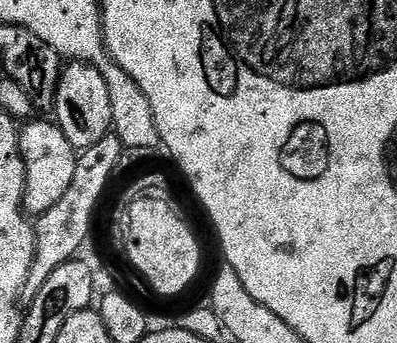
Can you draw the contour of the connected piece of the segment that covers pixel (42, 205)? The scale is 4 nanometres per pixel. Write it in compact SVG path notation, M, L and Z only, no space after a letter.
M38 117L27 122L18 132L18 153L26 170L22 207L30 217L48 213L48 209L52 209L52 205L56 205L56 201L68 193L68 185L72 185L78 164L76 148L68 141L68 137L64 137L57 122L45 123L42 119L45 118Z

